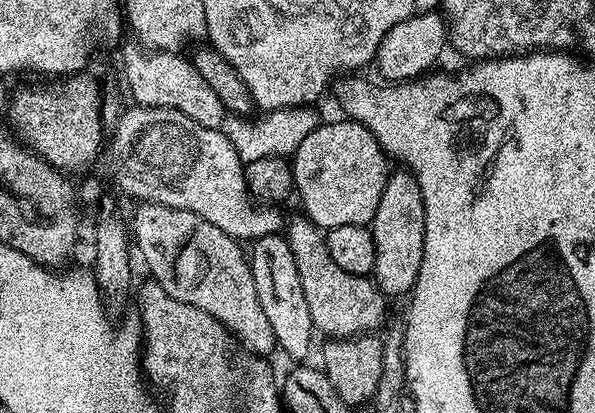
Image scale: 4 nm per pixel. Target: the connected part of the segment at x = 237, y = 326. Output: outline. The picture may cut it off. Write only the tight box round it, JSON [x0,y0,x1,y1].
[130,202,277,357]

